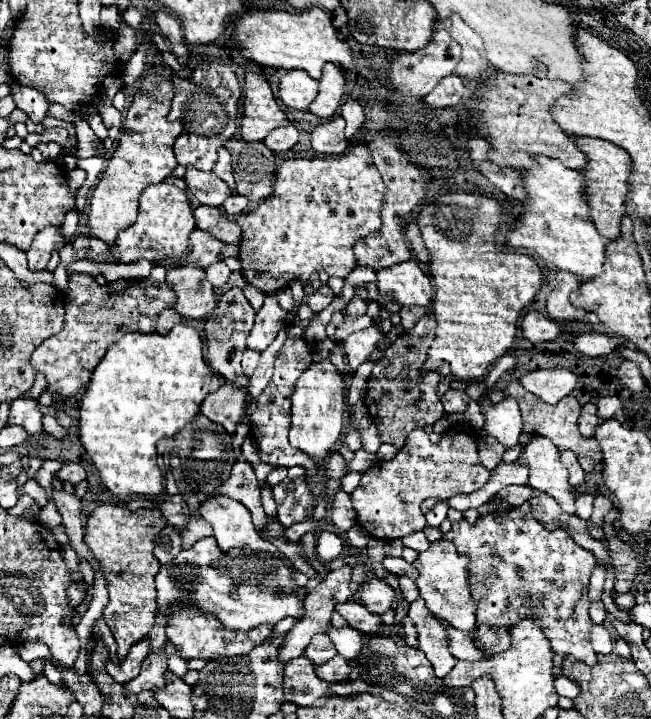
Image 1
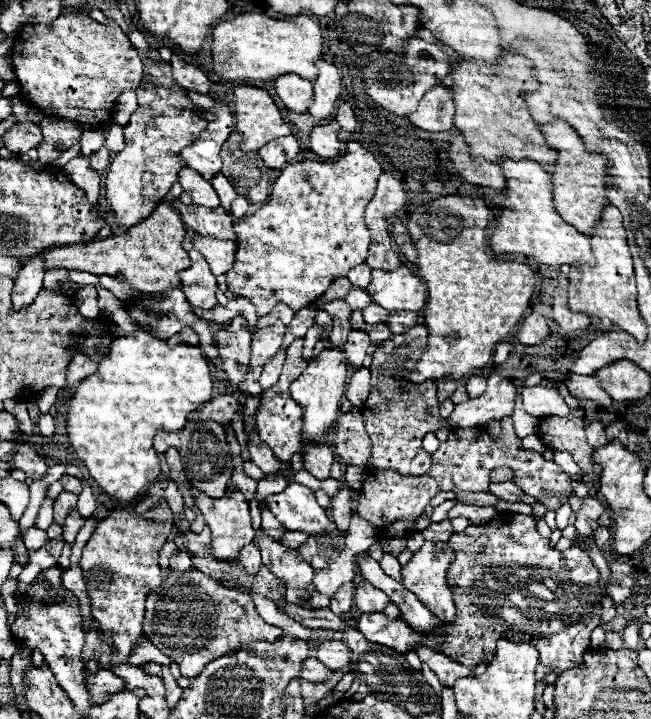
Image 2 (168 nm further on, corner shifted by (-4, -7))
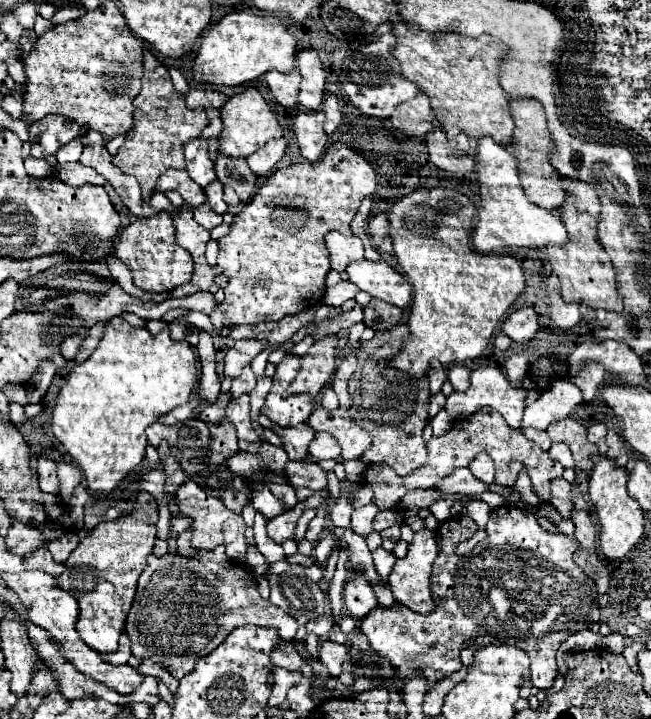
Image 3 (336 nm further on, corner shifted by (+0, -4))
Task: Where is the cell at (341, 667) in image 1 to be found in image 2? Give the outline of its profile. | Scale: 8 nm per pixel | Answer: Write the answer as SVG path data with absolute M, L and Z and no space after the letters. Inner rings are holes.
M313 654L305 658L305 664L301 664L301 678L307 682L323 682L329 678L333 672L329 672Z

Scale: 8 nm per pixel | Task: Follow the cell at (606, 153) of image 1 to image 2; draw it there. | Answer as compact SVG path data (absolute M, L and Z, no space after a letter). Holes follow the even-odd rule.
M551 120L549 124L541 126L541 134L545 136L549 148L557 150L557 162L549 168L551 180L553 180L553 200L555 200L555 208L557 214L571 226L575 226L577 230L581 230L583 234L587 234L601 210L607 206L607 198L605 198L605 170L607 170L607 160L601 154L589 154L581 142L581 138L577 136L577 132L573 128L569 128L569 124L565 124L563 120Z

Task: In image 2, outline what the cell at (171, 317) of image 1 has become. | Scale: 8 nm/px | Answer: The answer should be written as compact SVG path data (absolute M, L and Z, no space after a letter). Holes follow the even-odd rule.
M185 328L185 330L181 330L179 334L175 334L175 336L171 336L171 338L167 340L169 346L177 346L177 344L181 344L181 342L185 342L185 344L199 344L199 336L197 336L191 328Z

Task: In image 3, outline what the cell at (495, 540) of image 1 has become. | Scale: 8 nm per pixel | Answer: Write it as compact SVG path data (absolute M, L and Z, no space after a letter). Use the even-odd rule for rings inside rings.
M501 505L491 511L489 523L485 527L485 541L469 539L477 533L477 525L473 519L455 515L439 525L435 531L439 557L433 563L433 597L437 601L437 609L429 615L413 613L405 605L393 605L389 609L377 607L365 619L361 619L359 629L367 635L369 645L385 655L391 665L397 669L399 689L403 691L403 679L411 675L413 669L423 671L429 679L429 685L443 679L445 675L459 671L459 651L461 645L477 635L481 629L497 629L497 639L509 645L517 645L529 653L531 659L531 683L539 689L549 689L557 677L557 651L567 637L581 629L589 629L595 621L599 621L599 603L597 603L597 585L583 573L581 567L573 561L573 553L579 549L579 541L567 535L553 535L545 531L533 513L525 513L513 505Z

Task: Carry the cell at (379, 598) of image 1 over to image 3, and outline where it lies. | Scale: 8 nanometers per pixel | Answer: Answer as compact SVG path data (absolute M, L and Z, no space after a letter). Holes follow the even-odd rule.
M353 575L343 589L343 599L345 599L345 609L349 611L351 617L361 619L365 617L371 609L377 607L377 599L373 593L373 587L365 581L361 575Z

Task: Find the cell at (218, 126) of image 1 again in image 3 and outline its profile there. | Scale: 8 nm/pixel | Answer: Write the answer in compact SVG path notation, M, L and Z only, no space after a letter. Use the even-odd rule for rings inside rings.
M197 137L185 143L185 161L189 177L201 187L209 185L215 179L213 161L209 157L209 141L205 137Z

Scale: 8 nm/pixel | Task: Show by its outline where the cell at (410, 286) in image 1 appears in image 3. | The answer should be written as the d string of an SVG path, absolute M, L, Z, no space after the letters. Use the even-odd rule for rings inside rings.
M357 261L347 267L349 281L355 283L361 291L367 291L369 295L397 305L399 309L405 309L411 303L413 289L407 283L405 275L401 275L397 269L387 265L385 261Z

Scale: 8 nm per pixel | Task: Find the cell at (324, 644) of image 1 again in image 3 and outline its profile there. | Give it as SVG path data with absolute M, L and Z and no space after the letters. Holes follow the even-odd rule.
M323 641L319 645L319 659L323 661L323 665L329 669L329 673L333 677L341 675L341 665L347 661L347 657L349 657L349 653L347 653L345 645L339 645L333 641Z

